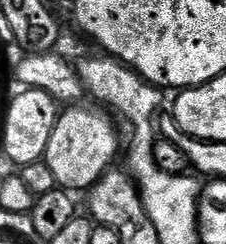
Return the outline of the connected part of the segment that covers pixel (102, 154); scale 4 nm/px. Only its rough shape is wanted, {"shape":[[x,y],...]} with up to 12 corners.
{"shape":[[67,107],[45,158],[56,186],[90,190],[119,149],[112,118]]}

